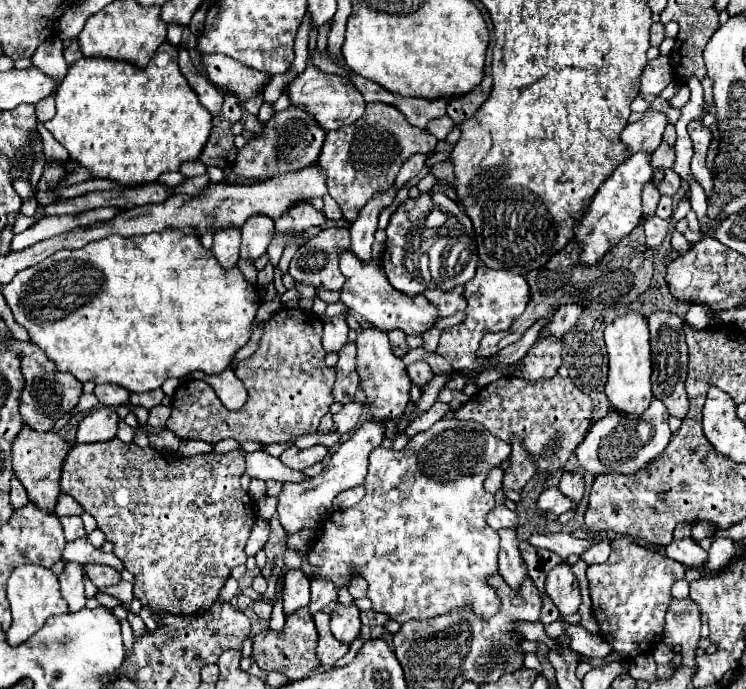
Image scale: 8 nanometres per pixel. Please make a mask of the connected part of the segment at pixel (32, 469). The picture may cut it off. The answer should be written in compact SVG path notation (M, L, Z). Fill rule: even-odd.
M26 424L18 432L16 440L12 440L12 468L16 478L26 488L30 502L42 510L54 512L58 494L60 494L60 470L64 456L68 452L68 444L56 432L36 432Z

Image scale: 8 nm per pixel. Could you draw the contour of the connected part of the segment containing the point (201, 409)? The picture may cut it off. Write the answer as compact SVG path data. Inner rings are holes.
M280 308L276 314L272 314L268 322L262 324L262 338L258 350L236 366L238 378L244 382L248 390L248 402L244 404L244 408L232 412L218 400L210 384L206 384L204 380L186 380L176 388L172 396L172 414L168 418L166 428L184 440L192 438L192 440L204 440L216 444L224 438L234 438L236 442L260 442L264 446L292 442L296 436L316 432L320 418L330 412L330 404L334 402L332 384L336 378L334 368L328 368L324 364L326 352L322 348L320 338L322 338L320 316L316 316L310 310Z

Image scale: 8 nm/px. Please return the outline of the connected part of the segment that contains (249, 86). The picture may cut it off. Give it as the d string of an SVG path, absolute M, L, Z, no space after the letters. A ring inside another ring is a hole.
M204 56L202 58L210 80L216 86L222 86L234 94L240 96L240 100L246 100L254 96L270 78L262 72L256 72L252 68L246 68L244 64L228 58L228 56Z

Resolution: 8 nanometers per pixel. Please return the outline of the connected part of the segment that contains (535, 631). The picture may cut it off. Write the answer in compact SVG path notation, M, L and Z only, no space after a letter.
M538 620L538 622L532 622L532 624L516 624L516 628L518 628L518 632L522 632L522 636L526 638L526 640L542 640L548 648L552 648L554 646L554 638L548 638L546 634L544 634L544 624Z

